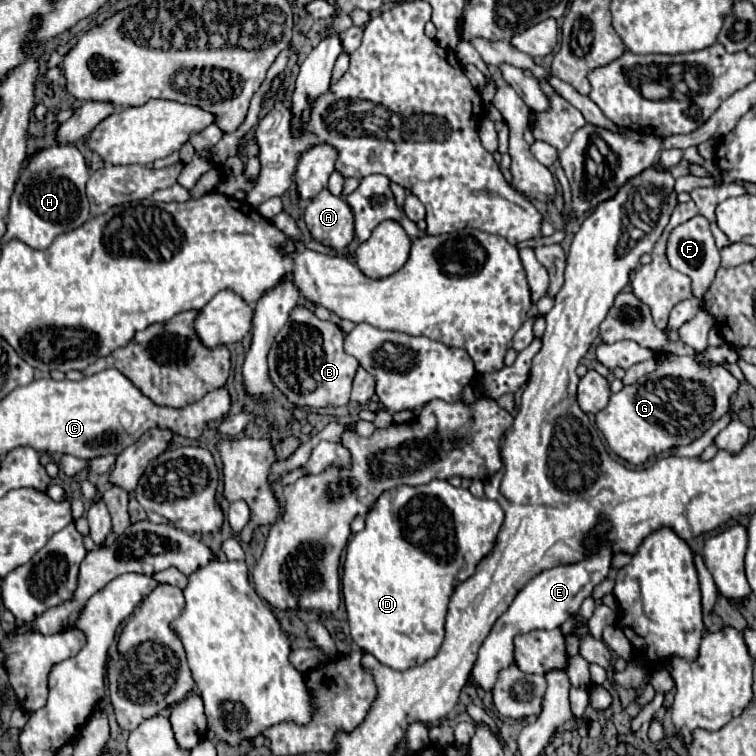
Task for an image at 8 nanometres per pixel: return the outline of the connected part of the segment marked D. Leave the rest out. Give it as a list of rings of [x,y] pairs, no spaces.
[[[446,480],[386,490],[366,514],[366,528],[354,534],[346,546],[342,594],[352,640],[394,670],[408,670],[436,656],[444,640],[448,596],[460,580],[472,576],[476,564],[492,550],[502,522],[504,512],[496,500],[474,498],[470,490],[454,488]]]

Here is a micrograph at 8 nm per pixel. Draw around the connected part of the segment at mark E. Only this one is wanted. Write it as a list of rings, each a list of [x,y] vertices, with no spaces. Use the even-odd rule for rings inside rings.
[[[600,546],[600,550],[578,562],[578,564],[570,564],[570,566],[556,566],[548,572],[542,572],[540,576],[532,578],[514,598],[514,602],[510,604],[510,608],[506,610],[506,614],[502,614],[496,624],[492,626],[490,634],[486,636],[486,640],[482,642],[480,650],[478,650],[478,658],[472,666],[470,672],[470,682],[480,686],[482,690],[490,692],[494,688],[496,676],[502,668],[510,666],[514,662],[514,636],[518,634],[526,634],[532,632],[534,628],[538,630],[554,630],[560,628],[574,612],[578,612],[580,604],[584,598],[588,598],[594,590],[596,584],[600,584],[608,570],[610,570],[610,562],[612,562],[612,550],[608,546]]]

